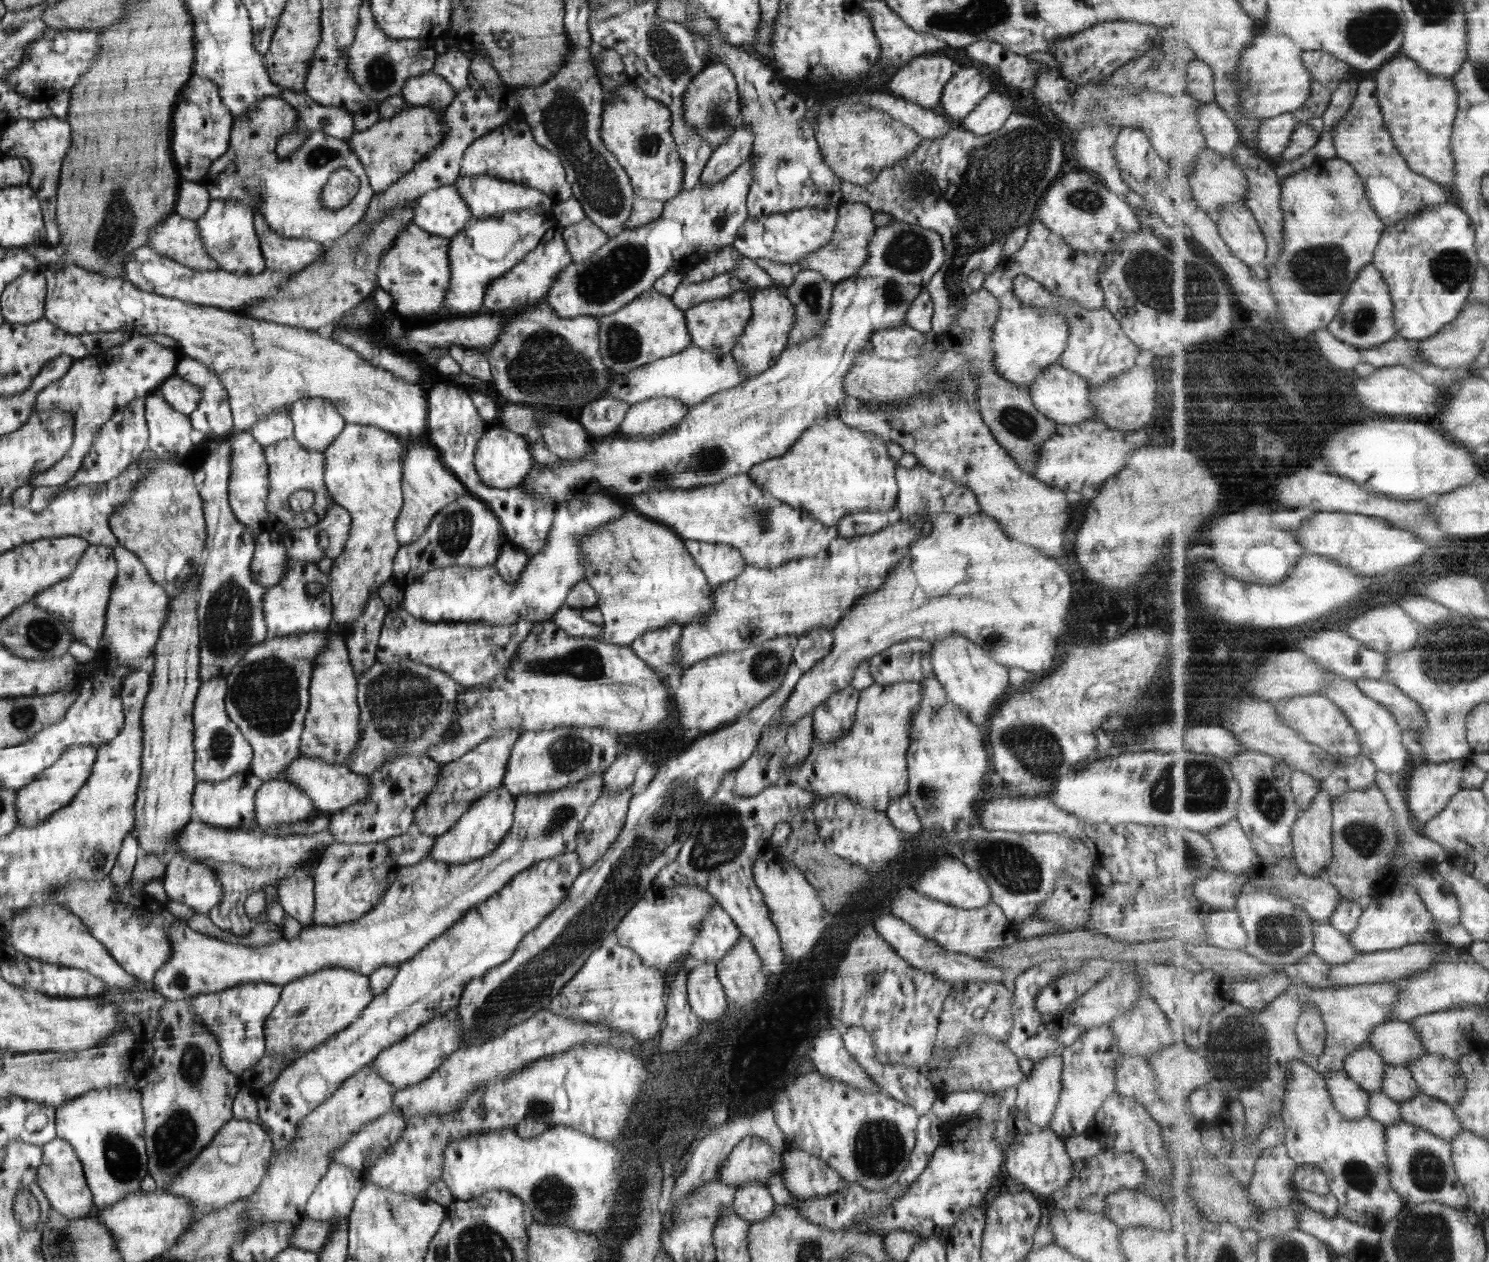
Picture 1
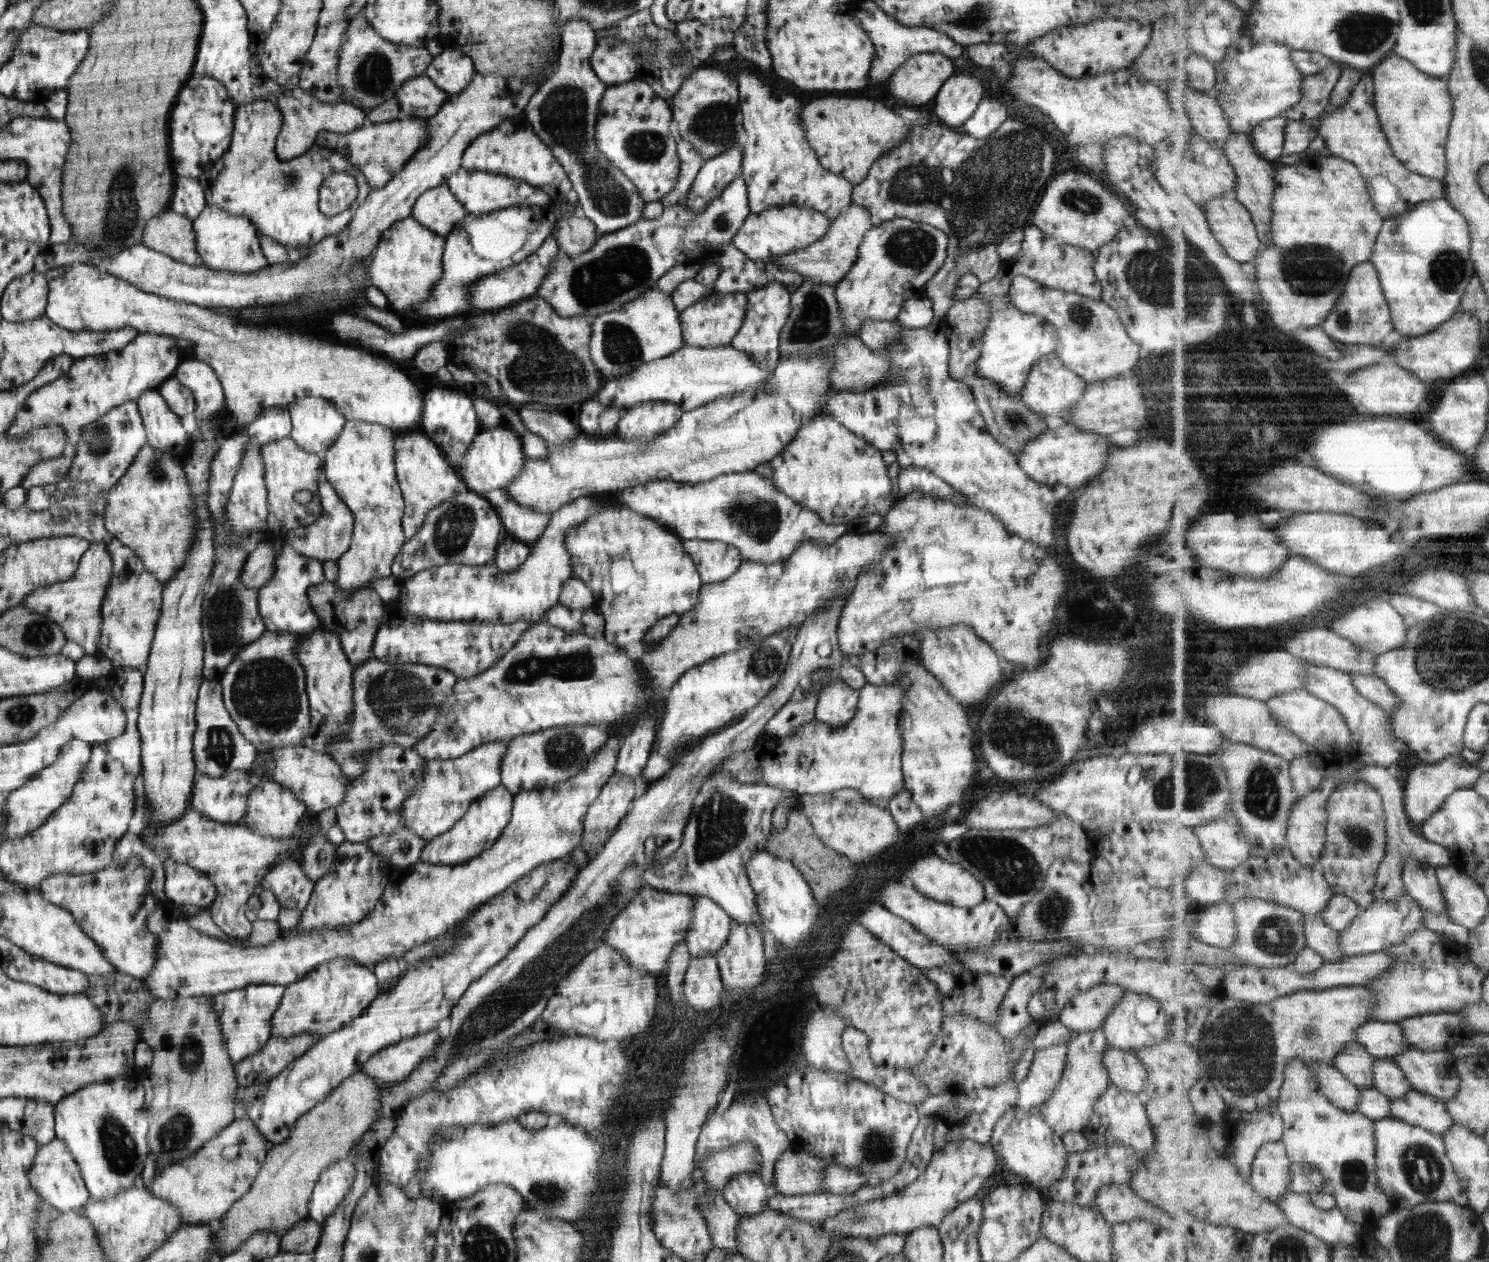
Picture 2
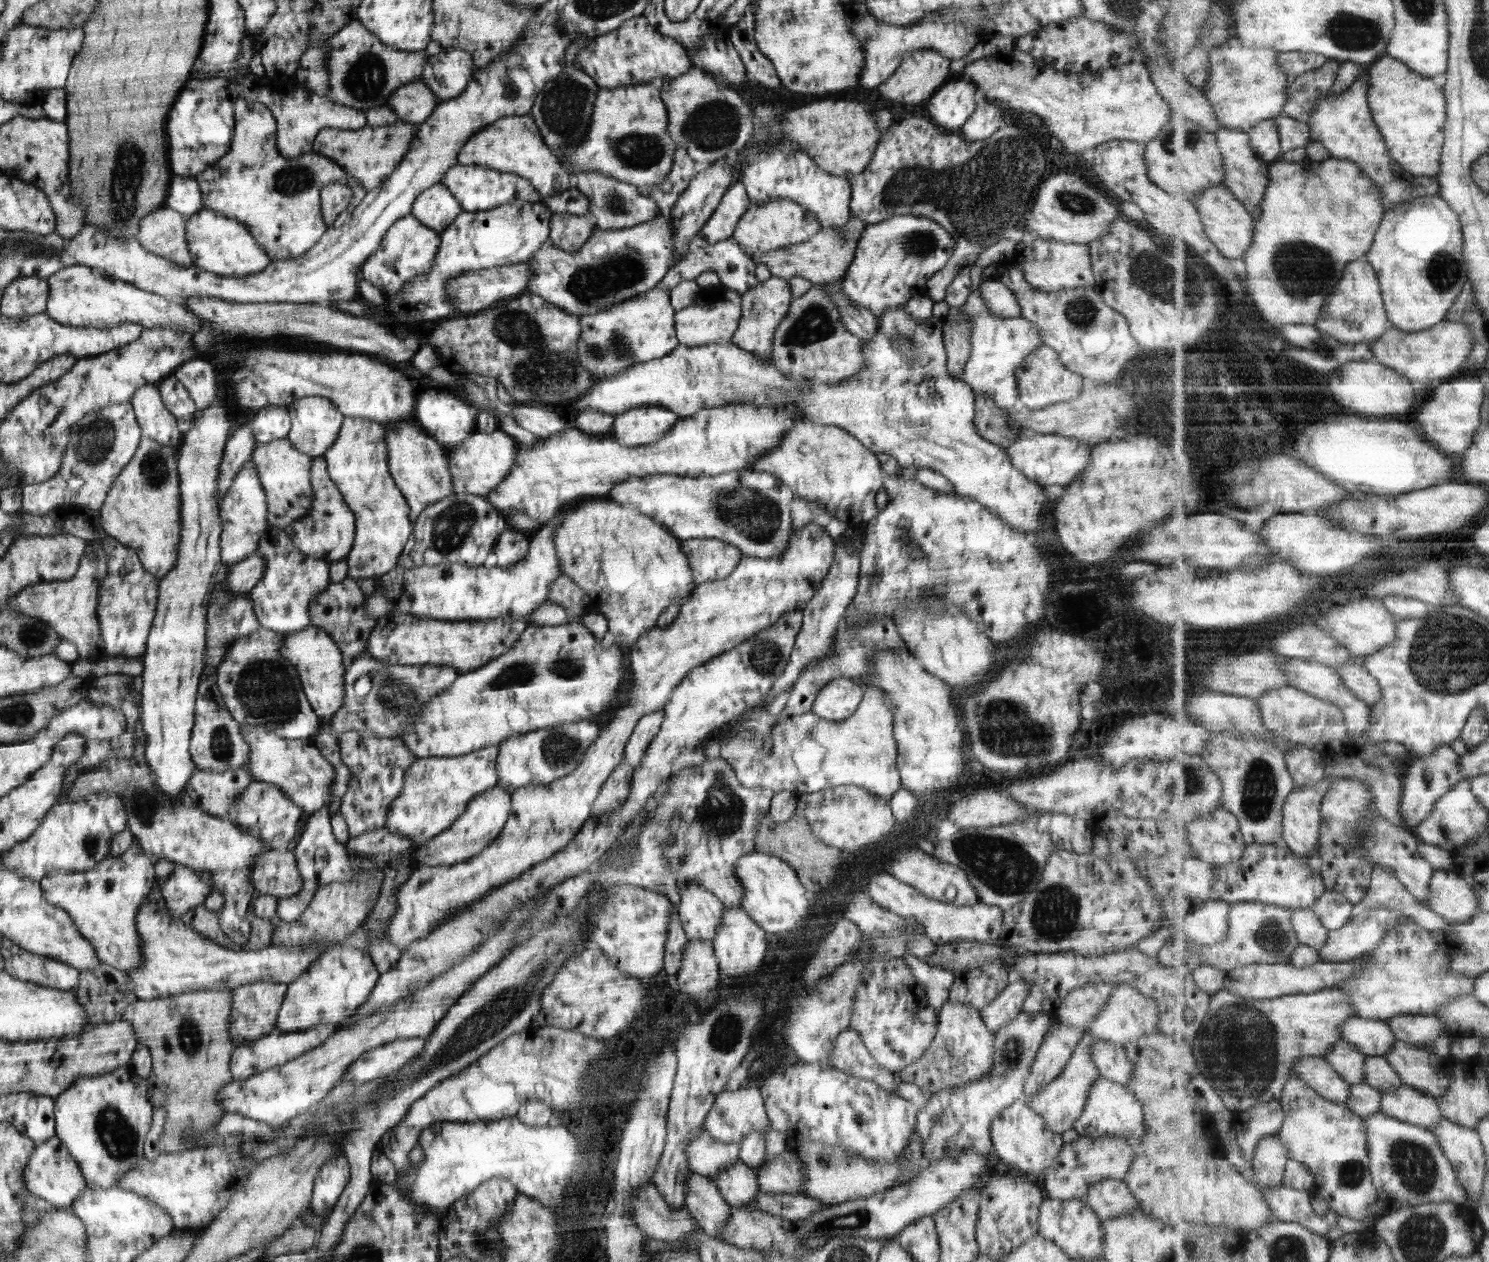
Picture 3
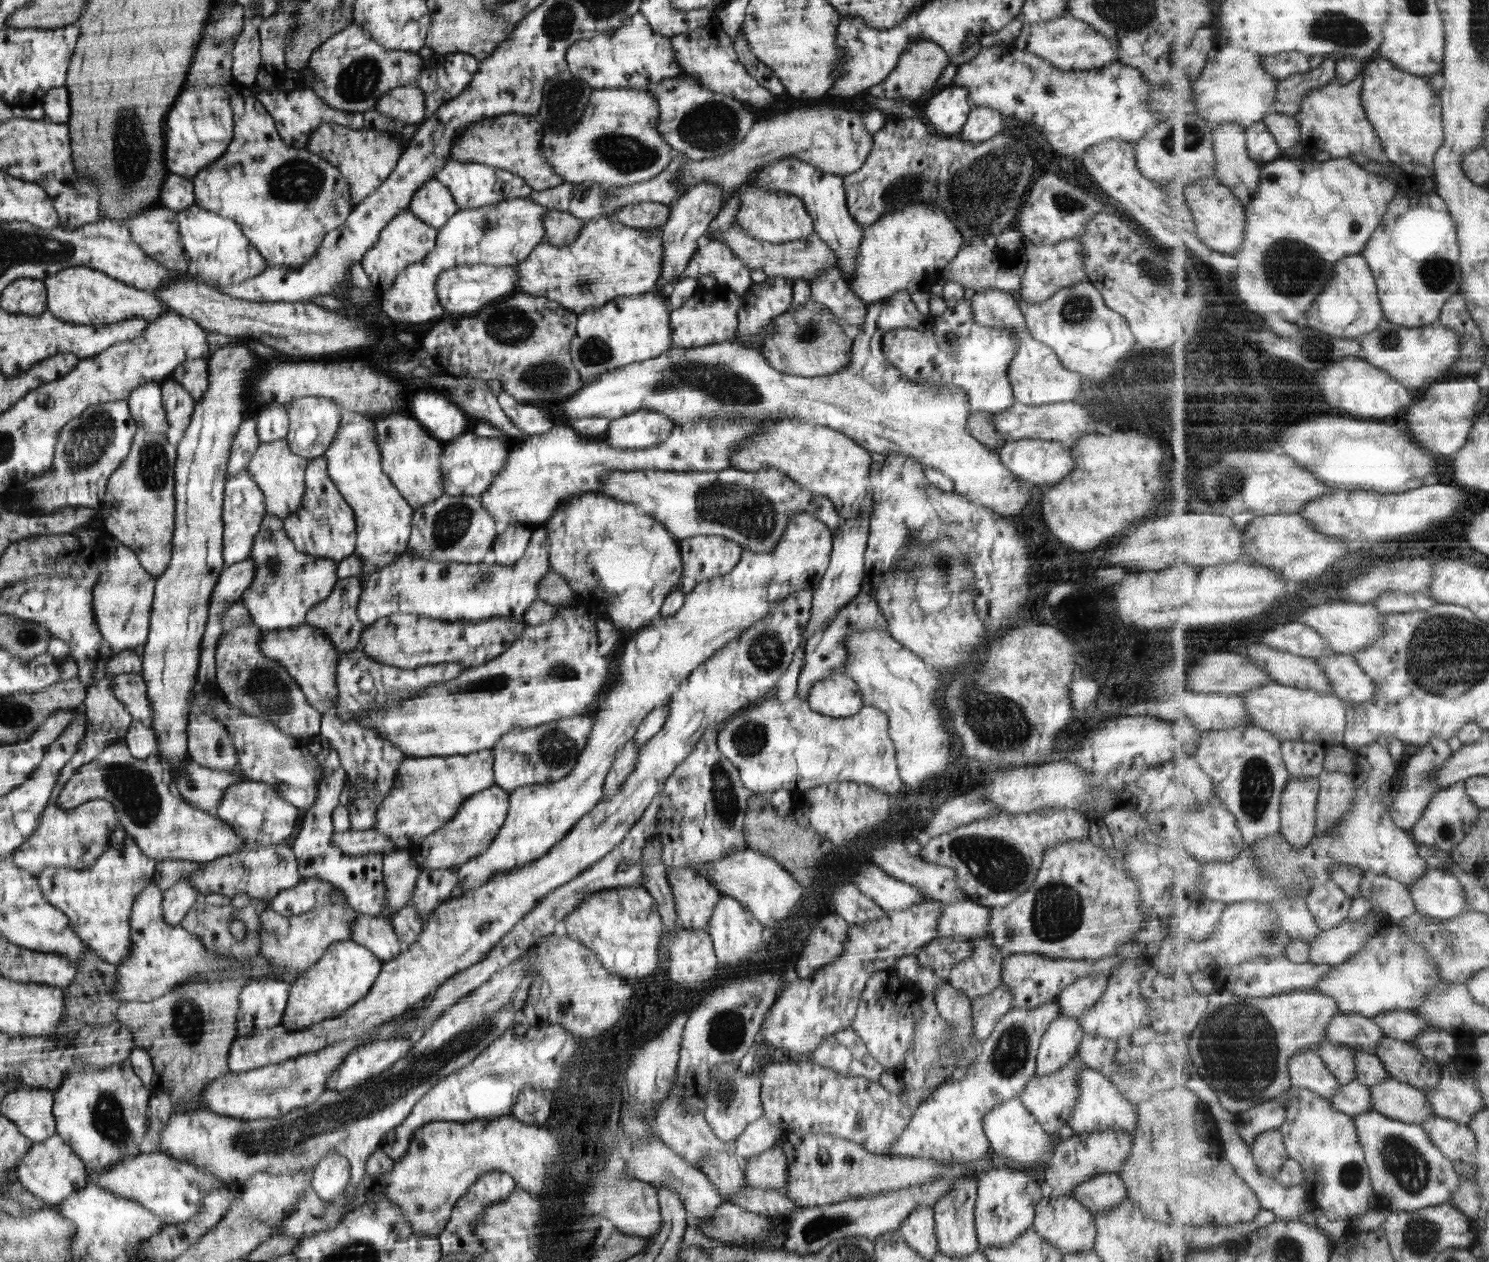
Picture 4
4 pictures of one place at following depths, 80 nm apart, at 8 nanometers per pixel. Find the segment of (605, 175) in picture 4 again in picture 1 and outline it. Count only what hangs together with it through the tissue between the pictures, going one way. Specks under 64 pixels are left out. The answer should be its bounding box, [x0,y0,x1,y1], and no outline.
[600,80,683,203]

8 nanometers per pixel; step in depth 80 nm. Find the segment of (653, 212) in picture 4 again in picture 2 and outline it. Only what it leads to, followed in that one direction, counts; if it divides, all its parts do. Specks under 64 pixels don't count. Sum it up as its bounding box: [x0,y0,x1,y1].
[522,18,645,234]

